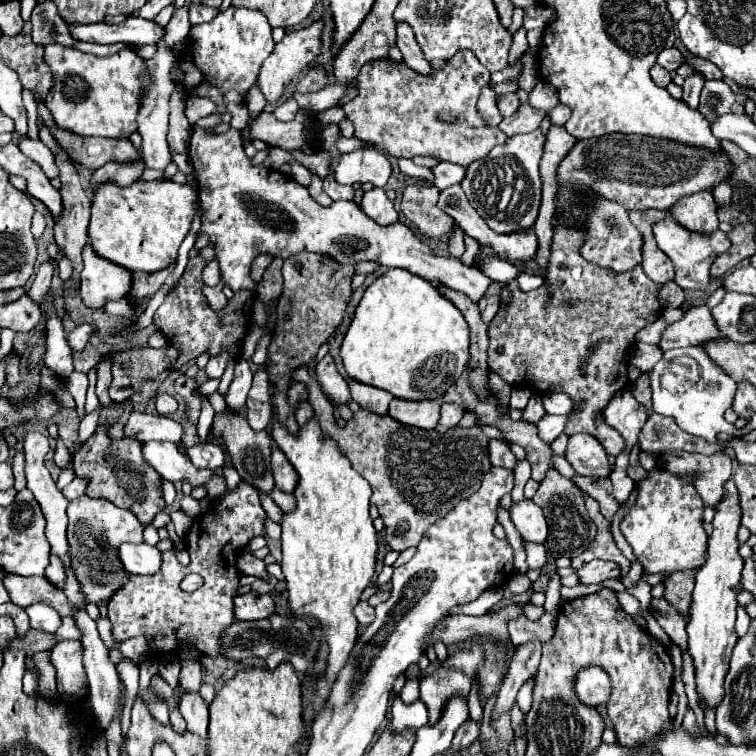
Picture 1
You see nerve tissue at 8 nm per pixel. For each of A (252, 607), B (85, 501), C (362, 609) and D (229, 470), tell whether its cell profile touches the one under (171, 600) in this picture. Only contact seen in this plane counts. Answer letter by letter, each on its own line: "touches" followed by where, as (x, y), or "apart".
A: touches (233, 607)
B: touches (118, 587)
C: apart
D: touches (235, 487)

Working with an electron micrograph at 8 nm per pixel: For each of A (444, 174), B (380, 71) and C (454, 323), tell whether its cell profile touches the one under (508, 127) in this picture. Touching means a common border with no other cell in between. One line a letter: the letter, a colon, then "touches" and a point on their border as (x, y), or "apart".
A: apart
B: touches (503, 131)
C: apart

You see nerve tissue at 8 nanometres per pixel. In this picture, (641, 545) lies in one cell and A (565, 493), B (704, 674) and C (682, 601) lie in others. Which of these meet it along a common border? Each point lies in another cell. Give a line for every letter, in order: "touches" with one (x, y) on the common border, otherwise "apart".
A: apart
B: touches (707, 555)
C: touches (679, 571)

